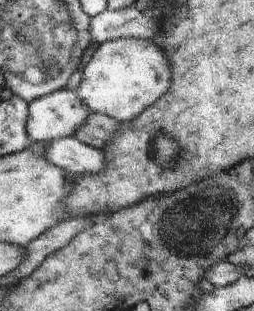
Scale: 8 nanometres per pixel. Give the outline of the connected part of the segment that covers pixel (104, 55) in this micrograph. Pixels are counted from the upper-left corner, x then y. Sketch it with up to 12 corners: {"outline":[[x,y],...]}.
{"outline":[[152,39],[100,43],[73,88],[92,113],[132,120],[170,86]]}

